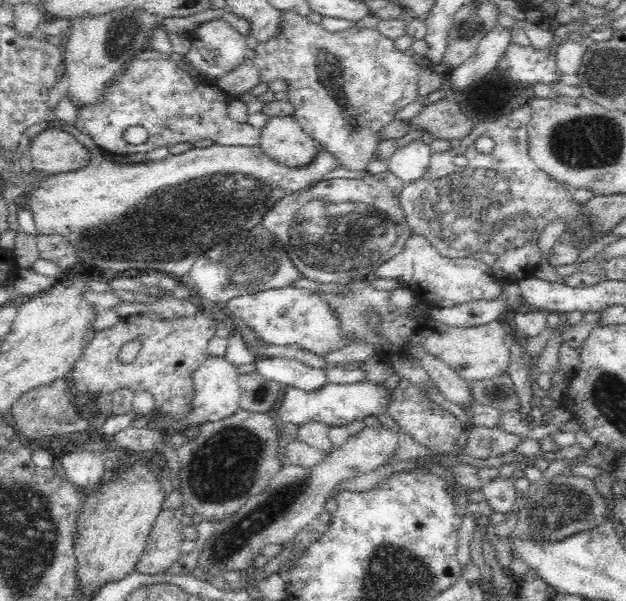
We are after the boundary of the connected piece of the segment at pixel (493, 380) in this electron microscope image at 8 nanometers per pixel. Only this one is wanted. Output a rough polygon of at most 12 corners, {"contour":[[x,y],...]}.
{"contour":[[508,373],[483,382],[483,404],[517,410],[519,397]]}

